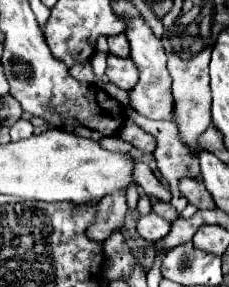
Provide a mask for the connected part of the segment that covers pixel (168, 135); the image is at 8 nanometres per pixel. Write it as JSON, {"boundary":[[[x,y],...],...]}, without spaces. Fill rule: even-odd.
{"boundary":[[[125,110],[127,118],[133,120],[137,126],[141,126],[145,132],[151,132],[157,138],[157,150],[155,160],[161,176],[169,182],[171,188],[171,204],[177,212],[183,212],[187,206],[187,200],[179,192],[179,180],[183,178],[199,178],[201,168],[195,152],[185,150],[185,144],[181,144],[181,136],[177,132],[177,126],[173,122],[165,120],[149,120],[135,110]]]}

